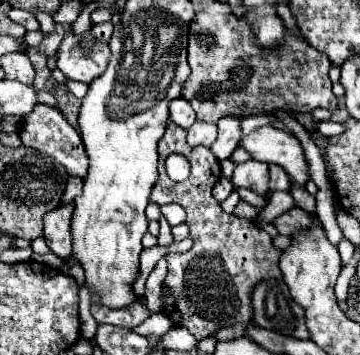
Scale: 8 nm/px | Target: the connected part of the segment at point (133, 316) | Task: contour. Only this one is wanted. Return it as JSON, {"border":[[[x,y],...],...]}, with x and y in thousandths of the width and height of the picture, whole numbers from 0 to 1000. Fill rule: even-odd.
{"border":[[[372,848],[367,859],[317,876],[317,870],[283,865],[272,854],[256,854],[256,887],[261,887],[261,899],[272,910],[300,910],[300,915],[344,921],[344,927],[372,927],[400,899],[411,899],[411,865],[400,854],[389,854],[389,848]]]}

